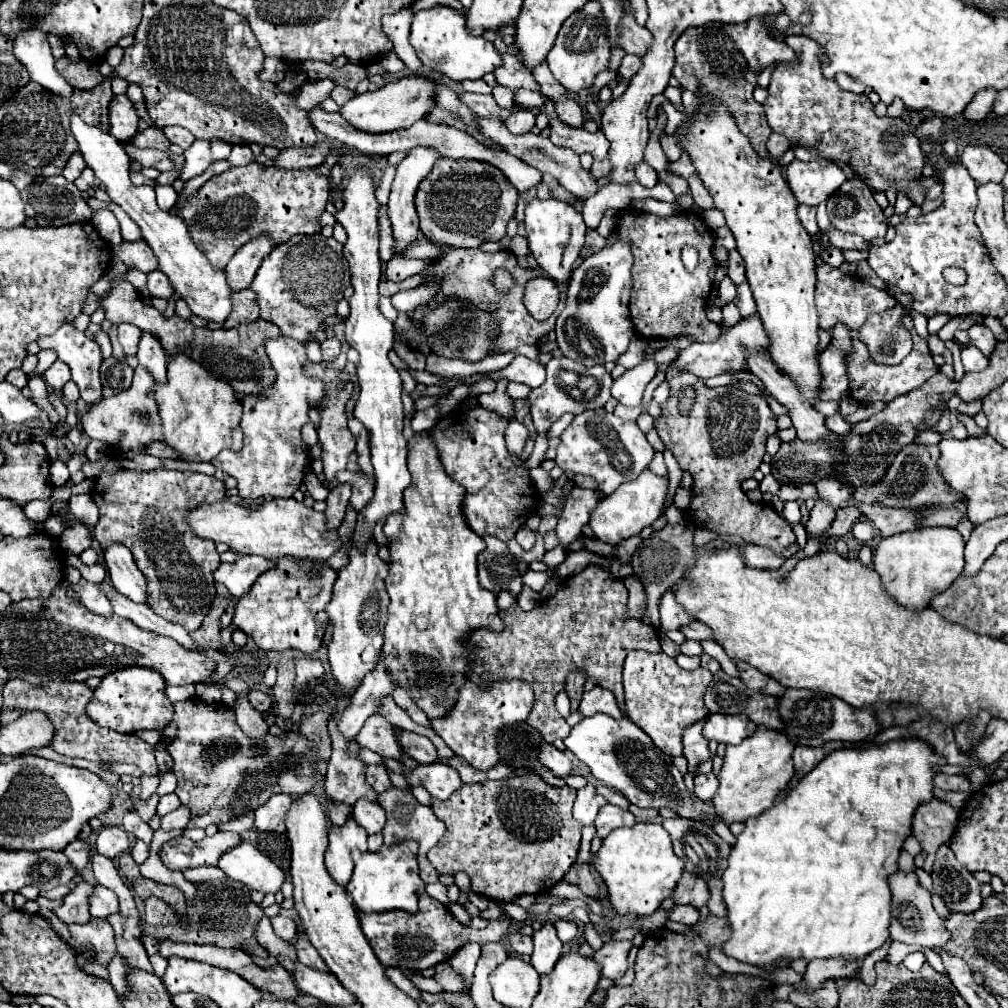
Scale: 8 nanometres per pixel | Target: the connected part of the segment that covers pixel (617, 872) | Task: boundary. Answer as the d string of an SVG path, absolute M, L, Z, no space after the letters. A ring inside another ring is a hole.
M609 803L601 807L595 819L595 827L597 835L603 839L603 845L595 855L593 865L607 885L607 897L611 901L611 907L619 915L651 915L663 899L671 897L677 881L685 871L681 859L673 853L669 833L659 823L637 823L633 813Z

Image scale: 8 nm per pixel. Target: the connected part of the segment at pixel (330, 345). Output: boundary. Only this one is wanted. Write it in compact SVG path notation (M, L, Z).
M327 337L321 343L321 353L323 353L323 361L335 361L337 355L341 351L341 343L335 337Z

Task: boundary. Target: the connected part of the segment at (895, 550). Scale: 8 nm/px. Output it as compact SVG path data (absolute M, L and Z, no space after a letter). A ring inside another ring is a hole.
M927 527L905 531L879 541L873 557L873 569L881 577L883 591L889 593L895 603L909 611L923 611L935 595L949 589L949 585L963 573L963 547L965 541L957 529Z

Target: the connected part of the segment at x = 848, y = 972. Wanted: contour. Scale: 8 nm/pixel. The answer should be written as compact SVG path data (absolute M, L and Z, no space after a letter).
M813 959L805 971L805 981L797 985L799 991L817 989L825 979L841 979L841 977L855 977L861 965L849 959Z

